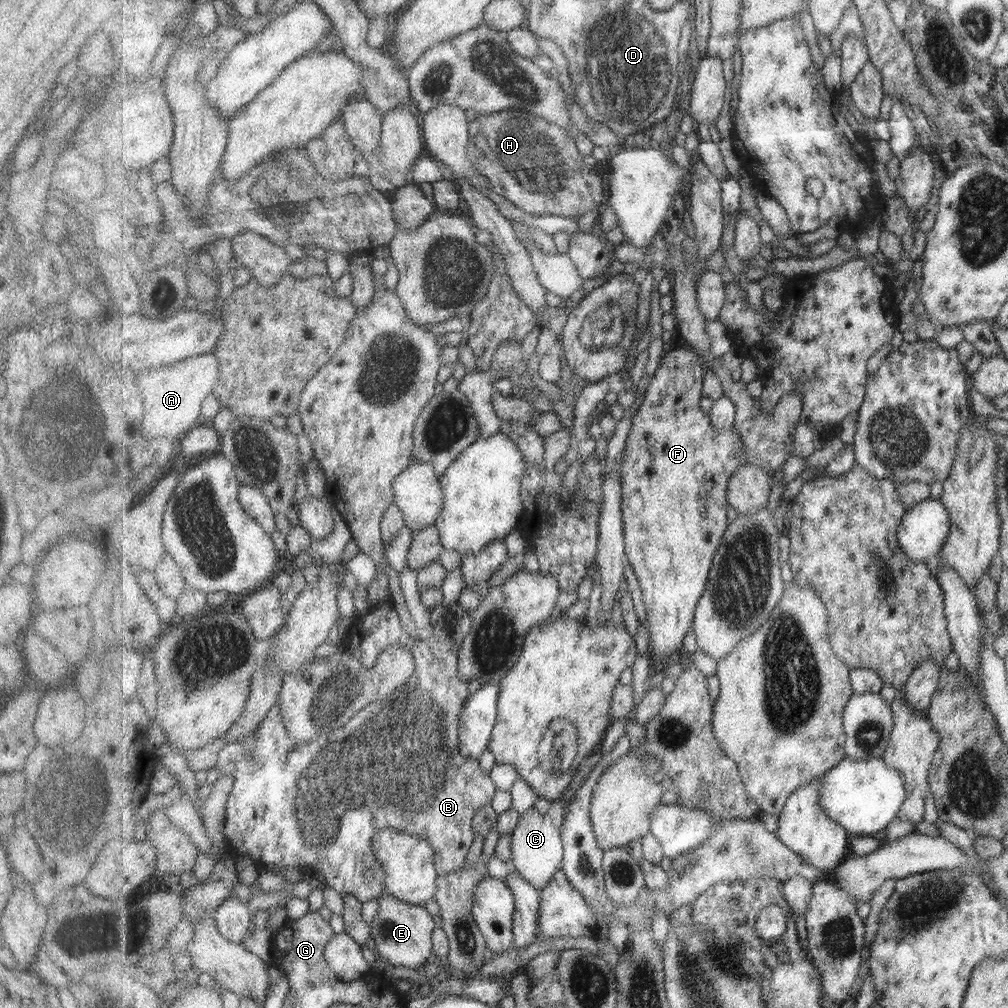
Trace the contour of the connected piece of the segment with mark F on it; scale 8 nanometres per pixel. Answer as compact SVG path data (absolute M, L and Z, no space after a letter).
M675 348L669 351L661 360L659 368L651 378L649 386L644 393L644 400L638 411L632 418L632 428L626 442L622 467L622 486L623 486L623 517L625 522L624 538L626 544L626 555L628 564L634 568L637 575L640 589L642 590L642 600L647 610L647 621L649 622L649 658L655 658L657 662L663 662L671 658L673 654L683 653L683 640L687 632L693 627L695 622L695 612L699 602L702 600L708 590L710 570L714 566L714 558L717 556L719 547L722 545L727 528L730 526L729 510L730 500L728 490L732 477L742 468L740 460L740 451L744 448L744 439L742 434L733 426L733 429L727 431L717 431L711 423L711 415L702 409L702 393L704 392L704 378L706 377L703 370L704 359L692 348Z

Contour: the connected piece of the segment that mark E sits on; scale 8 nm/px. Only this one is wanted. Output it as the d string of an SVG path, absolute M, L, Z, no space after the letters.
M383 893L379 898L378 912L371 924L376 949L389 966L417 970L435 958L434 933L437 922L425 905L411 905L395 895Z

